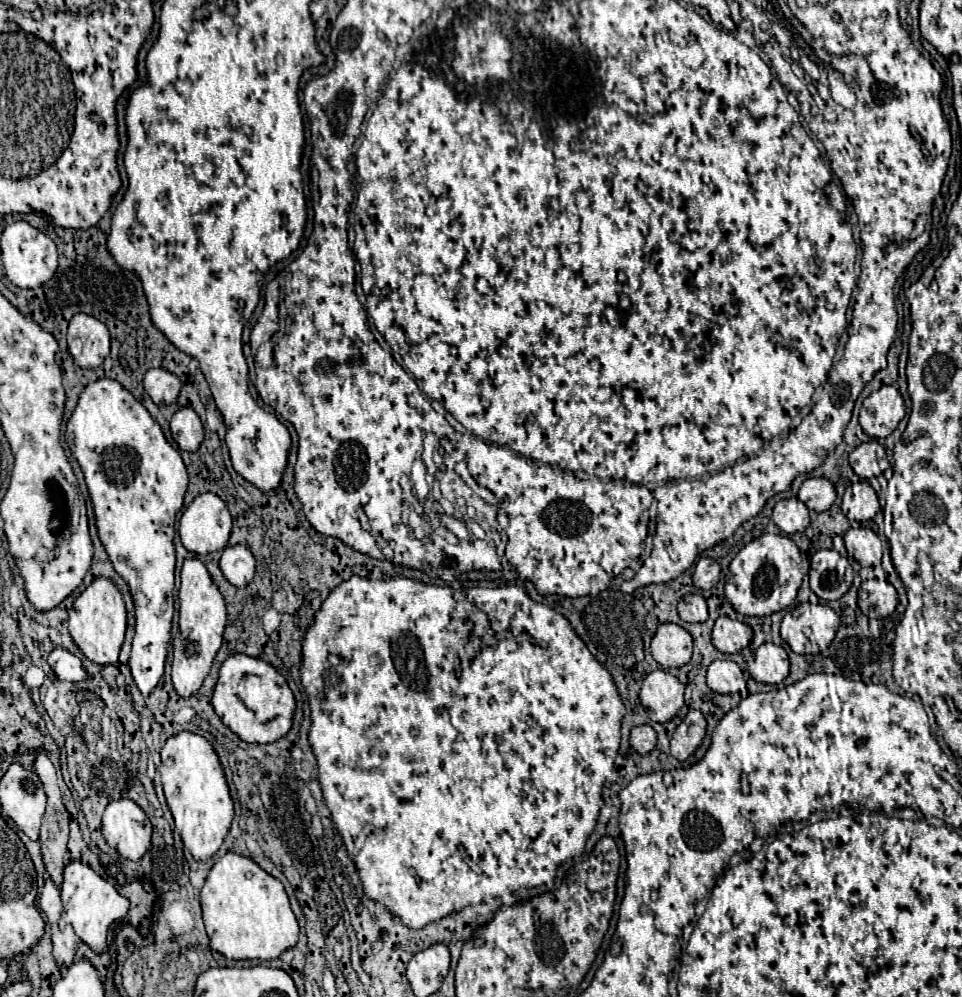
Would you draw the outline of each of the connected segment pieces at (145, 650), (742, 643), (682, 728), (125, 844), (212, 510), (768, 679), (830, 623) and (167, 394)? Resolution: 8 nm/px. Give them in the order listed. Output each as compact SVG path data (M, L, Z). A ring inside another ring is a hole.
M100 378L88 384L78 404L66 424L66 442L72 450L74 436L74 456L84 472L88 492L94 504L94 516L98 526L98 536L112 560L116 572L128 582L130 594L136 606L136 636L132 640L130 670L144 696L148 696L164 674L164 662L168 654L170 628L174 616L174 598L170 590L174 588L174 522L176 514L184 504L184 494L188 488L188 472L178 450L164 438L164 432L150 412L138 402L120 382L110 378Z
M720 616L714 622L712 644L724 654L736 654L749 647L752 636L752 628L744 622L732 620L728 616Z
M690 710L670 738L672 756L676 756L678 760L686 760L702 744L704 732L706 732L706 720L702 712Z
M130 798L112 800L102 816L106 842L128 860L140 860L152 840L152 824L146 812Z
M204 492L192 500L178 522L178 534L186 550L194 554L210 554L222 550L228 544L232 528L232 516L226 502Z
M766 642L746 662L746 670L756 682L780 684L788 676L788 670L790 670L788 654L782 646Z
M800 604L784 614L780 632L782 632L782 640L788 642L788 646L796 654L816 654L824 646L828 646L828 642L834 638L836 630L838 630L838 626L840 626L840 618L828 604Z
M162 366L150 368L144 376L144 390L150 394L154 404L172 404L182 390L182 382Z

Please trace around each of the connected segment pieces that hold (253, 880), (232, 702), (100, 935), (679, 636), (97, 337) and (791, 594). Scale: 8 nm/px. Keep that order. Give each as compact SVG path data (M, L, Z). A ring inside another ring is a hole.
M238 852L220 856L200 890L200 902L210 946L228 960L272 960L298 942L300 928L284 884L248 856Z
M232 654L220 668L212 706L222 722L240 736L240 740L270 744L290 732L294 720L290 716L294 714L296 700L286 678L270 662L248 654Z
M70 860L66 864L64 882L60 890L62 890L62 902L64 902L64 910L60 916L60 928L64 928L64 924L70 924L74 932L80 936L80 940L86 942L96 954L104 952L108 946L106 944L108 928L112 922L122 920L128 914L130 900L122 896L110 880L96 874L88 864L80 860Z
M660 624L652 638L650 652L662 668L680 668L692 658L692 636L678 624Z
M76 314L68 326L68 350L80 368L96 368L110 354L110 332L90 314Z
M762 534L746 544L730 562L732 578L726 582L724 594L732 608L746 616L770 616L784 610L794 598L802 582L802 556L798 546L782 534Z

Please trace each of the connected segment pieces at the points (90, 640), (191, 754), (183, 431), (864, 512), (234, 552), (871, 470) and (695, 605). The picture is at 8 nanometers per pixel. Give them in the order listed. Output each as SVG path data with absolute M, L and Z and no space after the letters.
M98 576L92 580L90 586L86 586L84 592L74 600L74 606L70 610L70 636L76 642L76 646L84 652L84 656L98 664L112 664L118 660L120 646L124 642L126 632L126 606L120 588L104 576Z
M178 732L164 742L160 756L160 778L176 830L196 860L208 860L218 852L234 818L234 802L218 754L204 736Z
M180 408L176 410L176 414L172 416L170 422L172 428L172 438L176 440L176 444L182 450L198 450L202 438L204 438L204 428L202 422L198 418L198 414L194 412L194 408Z
M866 480L852 482L842 498L842 512L850 521L864 522L881 510L876 490Z
M236 544L224 548L220 558L220 568L230 584L242 588L252 580L256 570L256 560L244 544Z
M870 440L850 452L850 466L860 478L872 478L888 470L890 462L886 458L886 450L876 440Z
M686 594L678 602L678 614L686 622L704 622L708 618L706 600L702 594Z

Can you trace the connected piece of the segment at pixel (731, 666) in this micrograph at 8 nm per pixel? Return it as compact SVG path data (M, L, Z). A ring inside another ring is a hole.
M716 660L708 666L706 682L718 694L732 694L732 692L740 692L744 688L746 678L736 662Z

